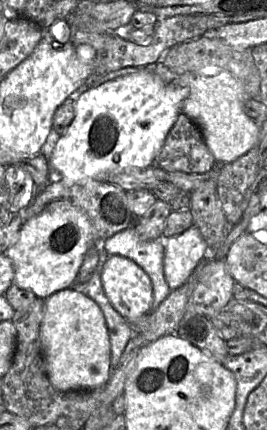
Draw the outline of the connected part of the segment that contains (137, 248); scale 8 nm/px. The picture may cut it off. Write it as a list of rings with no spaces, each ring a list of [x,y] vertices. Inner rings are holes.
[[[133,224],[103,241],[103,248],[108,255],[121,255],[135,261],[149,276],[153,284],[154,311],[171,293],[164,276],[165,238],[143,241]]]

